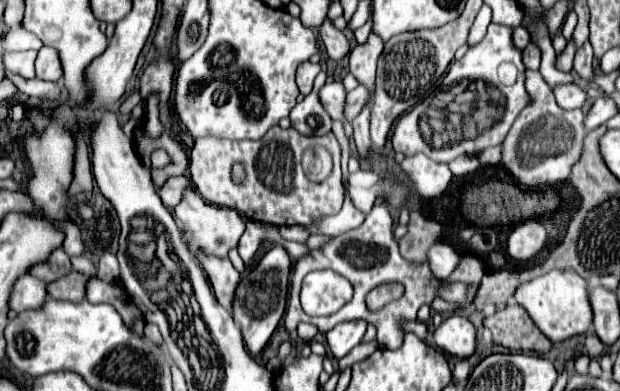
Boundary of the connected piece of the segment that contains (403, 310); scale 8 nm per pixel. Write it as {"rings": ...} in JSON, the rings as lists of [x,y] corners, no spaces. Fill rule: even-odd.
{"rings":[[[376,202],[376,206],[372,208],[372,212],[366,216],[364,224],[358,230],[346,232],[342,236],[336,236],[322,250],[312,250],[312,254],[308,254],[308,256],[294,262],[294,274],[292,274],[290,298],[288,298],[288,308],[286,308],[286,314],[284,314],[284,324],[286,324],[286,330],[290,332],[290,330],[296,328],[298,322],[310,322],[310,324],[318,326],[318,330],[322,334],[326,334],[338,322],[362,318],[362,320],[378,326],[378,344],[380,344],[380,348],[396,350],[396,348],[402,346],[402,340],[404,340],[404,334],[406,334],[404,328],[402,328],[402,322],[404,320],[416,320],[416,312],[418,312],[418,308],[422,304],[432,304],[436,298],[442,298],[442,300],[448,300],[450,304],[454,304],[458,310],[464,310],[474,302],[476,292],[478,292],[478,286],[466,286],[466,284],[438,280],[430,272],[428,262],[410,264],[406,258],[402,258],[402,254],[398,252],[398,242],[392,236],[392,216],[388,212],[388,204],[386,202]],[[320,268],[330,268],[330,270],[342,274],[344,278],[348,278],[352,282],[352,286],[354,286],[354,298],[332,316],[312,318],[300,306],[300,286],[302,286],[304,276],[310,270],[320,270]],[[384,282],[402,282],[404,296],[400,300],[394,300],[394,302],[382,306],[380,310],[372,312],[366,306],[366,294],[372,288],[376,288],[376,286],[380,286]]]}

